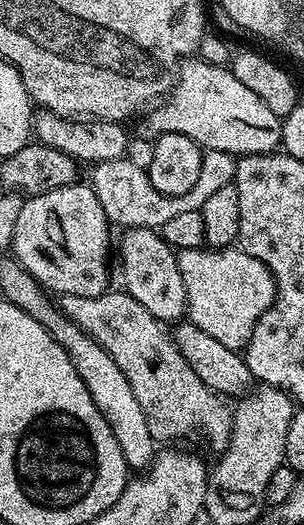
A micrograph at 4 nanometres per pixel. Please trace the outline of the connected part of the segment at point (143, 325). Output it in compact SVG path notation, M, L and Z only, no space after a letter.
M126 290L118 291L100 291L94 296L59 296L57 305L121 366L125 378L129 378L129 386L133 386L137 403L145 410L149 434L157 442L199 439L211 448L226 449L231 443L232 405L197 378L193 366L175 345L172 333L163 329L166 327L160 320Z

